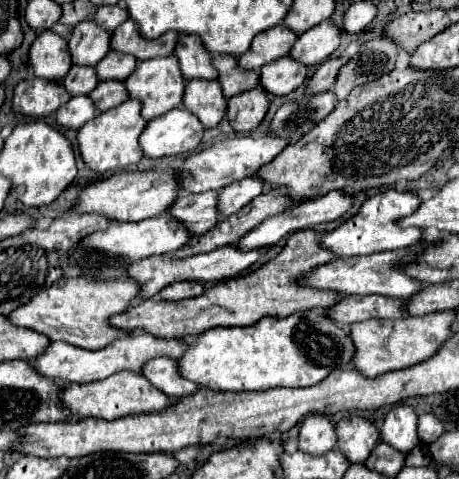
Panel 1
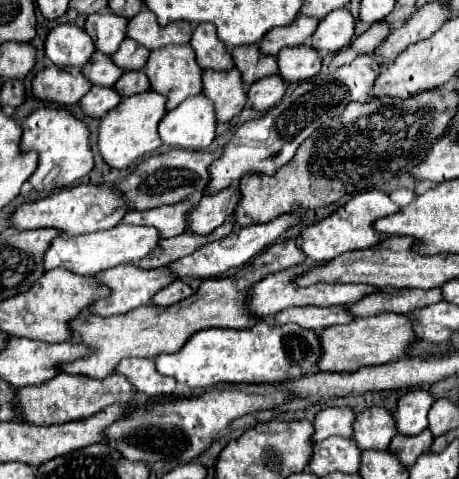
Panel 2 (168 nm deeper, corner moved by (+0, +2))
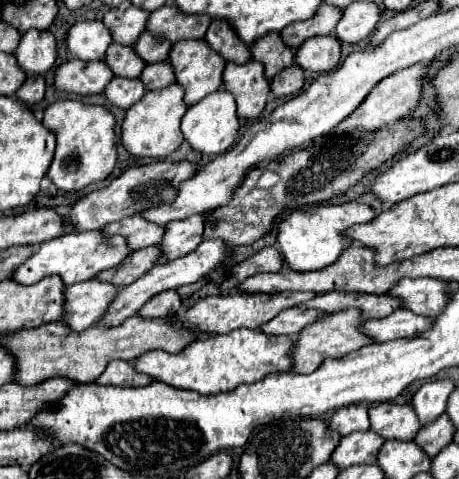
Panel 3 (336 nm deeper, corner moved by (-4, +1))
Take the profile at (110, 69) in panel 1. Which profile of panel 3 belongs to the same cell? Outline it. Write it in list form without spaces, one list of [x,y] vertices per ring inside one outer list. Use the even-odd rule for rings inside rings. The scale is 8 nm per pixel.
[[[144,31],[138,39],[138,43],[134,45],[136,53],[140,57],[144,57],[146,63],[158,63],[158,61],[166,61],[168,53],[172,49],[170,41],[164,41],[162,37],[154,37],[152,33]]]

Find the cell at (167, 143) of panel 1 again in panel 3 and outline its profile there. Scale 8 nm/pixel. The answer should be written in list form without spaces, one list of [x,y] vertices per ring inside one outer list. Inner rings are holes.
[[[220,89],[208,97],[204,97],[204,101],[198,101],[196,105],[192,105],[186,115],[182,117],[182,133],[184,139],[202,153],[222,153],[228,147],[232,147],[236,143],[238,137],[238,129],[240,129],[240,119],[236,113],[236,99],[232,97],[232,93],[226,93],[226,89]]]

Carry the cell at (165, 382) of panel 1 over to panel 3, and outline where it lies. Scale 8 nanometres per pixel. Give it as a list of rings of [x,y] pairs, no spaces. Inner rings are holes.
[[[112,361],[106,371],[96,379],[98,385],[116,385],[116,387],[144,387],[152,379],[140,375],[128,361]]]

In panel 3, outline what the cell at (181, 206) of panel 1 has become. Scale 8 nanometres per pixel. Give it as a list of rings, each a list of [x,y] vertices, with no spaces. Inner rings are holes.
[[[132,215],[132,217],[124,217],[122,221],[116,223],[108,223],[102,233],[108,233],[108,237],[112,233],[120,233],[120,237],[124,237],[128,241],[128,245],[132,245],[134,251],[150,247],[150,245],[158,245],[162,235],[164,235],[164,227],[154,225],[146,219],[142,219],[140,215]]]

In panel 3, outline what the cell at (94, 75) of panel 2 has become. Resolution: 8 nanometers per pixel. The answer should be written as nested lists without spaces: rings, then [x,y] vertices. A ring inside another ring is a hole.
[[[112,43],[106,51],[106,63],[116,77],[140,77],[146,61],[136,55],[132,45]]]

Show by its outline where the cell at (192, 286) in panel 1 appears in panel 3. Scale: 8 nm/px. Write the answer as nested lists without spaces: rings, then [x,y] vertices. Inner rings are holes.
[[[164,291],[156,297],[152,297],[152,301],[146,301],[144,309],[140,309],[140,317],[144,319],[156,319],[156,317],[168,317],[174,315],[178,309],[182,307],[182,301],[178,297],[176,291]]]

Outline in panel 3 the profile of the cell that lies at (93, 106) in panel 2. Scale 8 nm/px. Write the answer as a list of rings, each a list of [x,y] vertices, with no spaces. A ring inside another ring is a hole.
[[[114,77],[110,85],[106,87],[106,97],[110,103],[114,103],[120,109],[130,109],[140,97],[144,97],[146,89],[140,79],[124,79],[124,77]]]

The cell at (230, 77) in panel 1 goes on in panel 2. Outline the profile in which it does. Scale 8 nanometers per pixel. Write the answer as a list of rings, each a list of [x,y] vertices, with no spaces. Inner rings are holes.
[[[256,44],[232,48],[230,54],[234,60],[234,66],[242,74],[244,86],[250,86],[260,78],[266,78],[266,76],[272,76],[278,72],[276,58],[274,56],[262,56]]]

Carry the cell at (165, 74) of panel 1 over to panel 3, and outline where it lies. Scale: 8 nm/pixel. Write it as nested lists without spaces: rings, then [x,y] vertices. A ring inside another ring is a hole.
[[[204,39],[174,43],[170,61],[174,65],[176,81],[186,89],[184,101],[188,105],[222,89],[222,71],[226,63]]]

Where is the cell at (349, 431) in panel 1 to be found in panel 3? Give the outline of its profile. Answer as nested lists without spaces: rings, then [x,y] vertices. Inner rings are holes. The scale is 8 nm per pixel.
[[[380,403],[368,413],[372,429],[384,439],[412,441],[422,427],[420,421],[416,421],[416,413],[412,413],[412,405]]]

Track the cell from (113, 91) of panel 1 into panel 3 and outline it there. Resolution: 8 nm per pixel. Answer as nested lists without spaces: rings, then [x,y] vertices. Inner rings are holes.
[[[162,61],[162,63],[146,65],[146,69],[142,71],[140,79],[144,81],[146,89],[160,89],[160,87],[172,85],[176,81],[176,75],[172,73],[170,61]]]

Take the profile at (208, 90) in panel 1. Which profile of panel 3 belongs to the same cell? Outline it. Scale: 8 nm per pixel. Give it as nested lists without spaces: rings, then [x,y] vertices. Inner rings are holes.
[[[254,59],[244,65],[228,63],[224,69],[224,89],[234,93],[240,119],[256,119],[266,107],[270,81],[264,77],[264,65]]]

